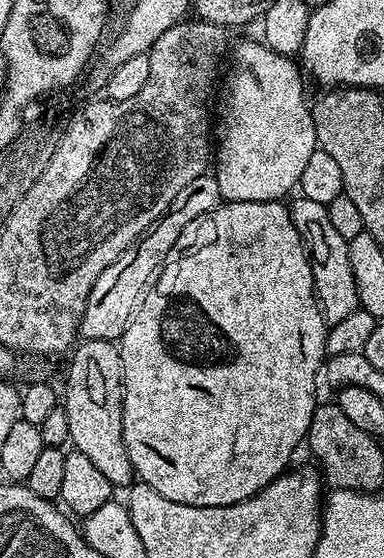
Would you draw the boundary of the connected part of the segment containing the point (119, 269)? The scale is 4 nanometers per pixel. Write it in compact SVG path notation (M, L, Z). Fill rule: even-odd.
M206 172L195 176L179 196L170 204L168 210L137 239L132 242L95 280L91 292L85 301L85 311L81 316L81 329L79 331L82 339L88 340L107 340L108 342L117 342L124 336L125 330L131 324L131 320L139 312L143 300L149 294L150 289L164 266L171 248L175 248L175 240L201 214L206 214L221 205L223 199L219 192L219 184L212 173Z

